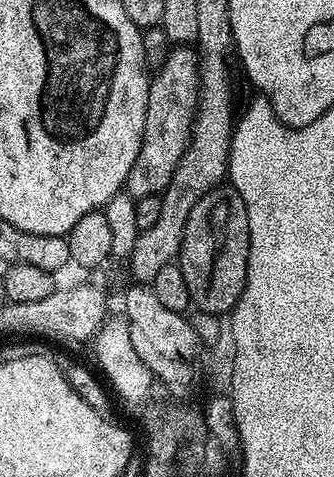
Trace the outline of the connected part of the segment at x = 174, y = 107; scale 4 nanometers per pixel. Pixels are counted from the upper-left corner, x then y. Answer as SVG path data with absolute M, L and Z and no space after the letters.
M188 45L173 46L164 64L151 76L148 85L144 136L140 142L138 157L128 174L127 194L141 199L147 195L160 195L170 185L174 169L178 169L178 161L184 156L184 150L192 140L192 121L198 106L199 89L197 52Z

